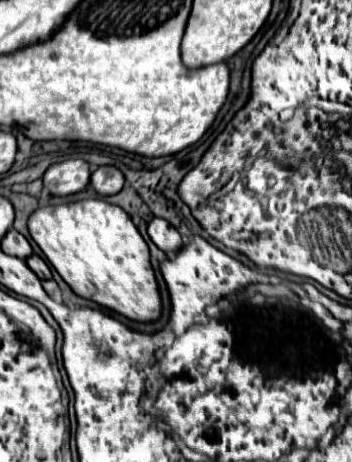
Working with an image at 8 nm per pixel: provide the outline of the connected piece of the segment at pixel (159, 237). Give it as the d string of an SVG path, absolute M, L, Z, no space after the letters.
M152 218L150 220L148 236L166 254L174 254L174 250L178 250L178 246L182 246L182 238L180 238L178 230L174 230L174 226L170 226L162 218Z

